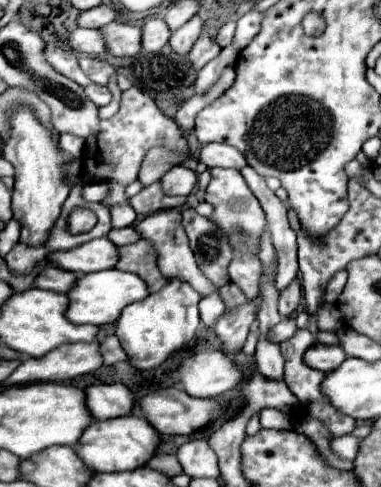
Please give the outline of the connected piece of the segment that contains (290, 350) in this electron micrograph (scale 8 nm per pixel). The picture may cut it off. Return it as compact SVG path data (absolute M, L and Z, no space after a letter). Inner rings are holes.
M298 330L290 340L284 340L284 342L280 344L282 354L284 354L284 360L286 360L286 364L284 364L284 382L288 384L290 392L298 398L298 406L304 408L304 416L306 416L306 418L320 420L320 422L328 428L328 432L330 432L332 438L350 434L350 432L354 430L354 426L356 426L356 420L354 420L354 418L348 418L348 416L344 416L344 414L336 414L336 410L332 410L330 402L320 394L320 382L322 382L322 378L324 378L324 372L312 370L312 368L308 368L308 366L304 366L304 362L302 362L302 352L304 352L308 346L312 346L312 342L314 342L314 336L312 336L308 330Z

